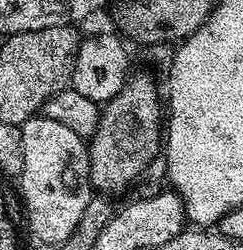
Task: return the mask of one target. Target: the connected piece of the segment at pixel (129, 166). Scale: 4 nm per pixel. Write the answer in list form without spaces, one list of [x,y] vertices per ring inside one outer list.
[[[147,75],[130,76],[121,91],[104,104],[100,112],[98,129],[90,138],[88,153],[90,155],[90,179],[94,190],[112,195],[125,190],[149,165],[150,161],[160,154],[163,143],[163,112],[159,105],[159,93],[154,81]]]

